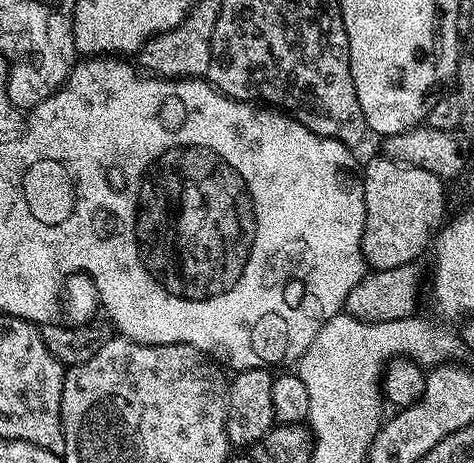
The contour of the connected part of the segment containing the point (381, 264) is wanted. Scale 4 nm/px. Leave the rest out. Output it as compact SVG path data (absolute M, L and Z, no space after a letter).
M378 155L373 157L369 162L364 162L363 165L363 191L365 192L365 260L370 270L383 270L389 268L403 267L404 265L414 264L418 259L417 256L421 252L428 250L434 244L435 238L439 230L446 224L447 216L445 217L445 185L446 182L435 176L431 171L423 171L414 165L402 165L399 161L392 161L390 157Z

